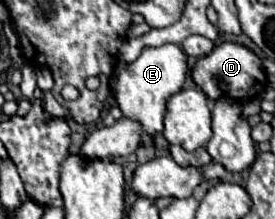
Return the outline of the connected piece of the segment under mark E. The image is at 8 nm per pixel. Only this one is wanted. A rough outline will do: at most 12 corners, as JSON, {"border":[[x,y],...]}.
{"border":[[145,48],[117,70],[117,106],[141,126],[141,146],[163,132],[165,102],[183,88],[187,54]]}

